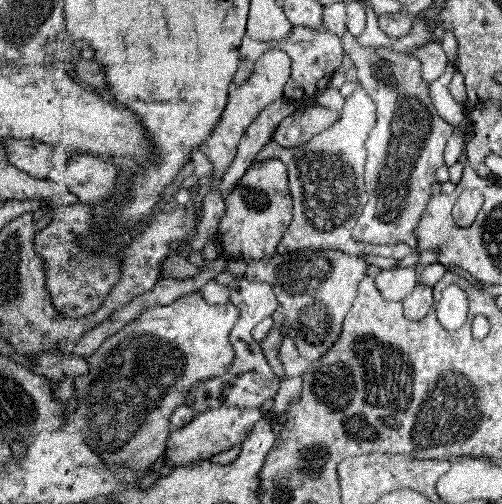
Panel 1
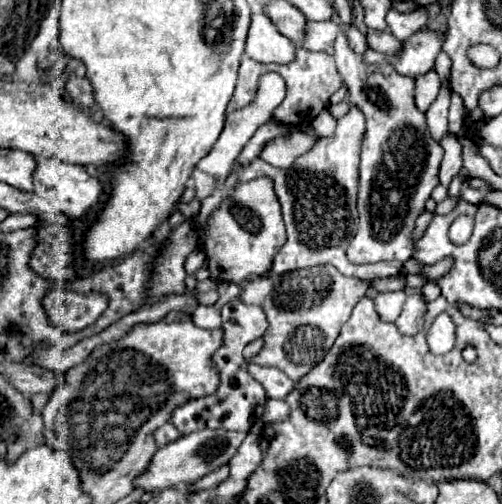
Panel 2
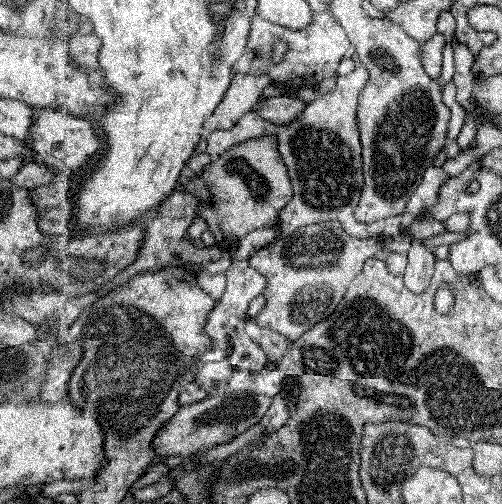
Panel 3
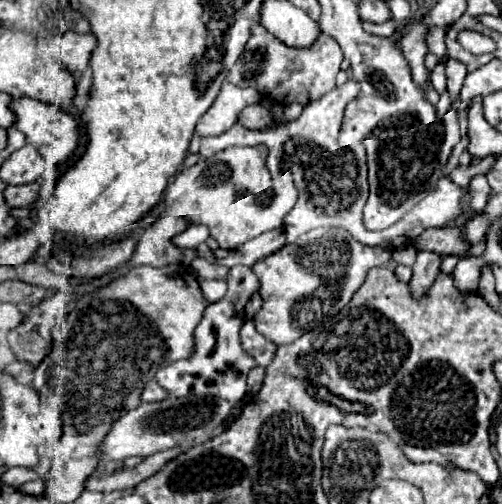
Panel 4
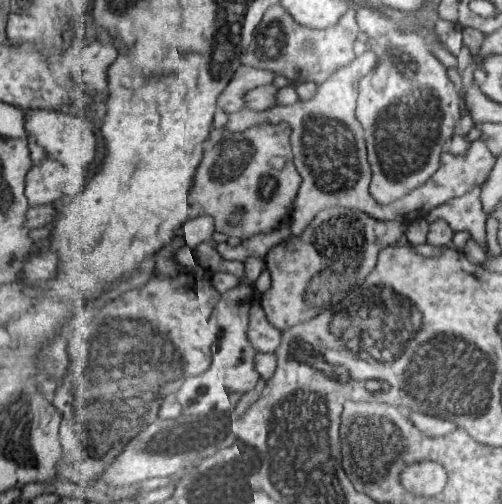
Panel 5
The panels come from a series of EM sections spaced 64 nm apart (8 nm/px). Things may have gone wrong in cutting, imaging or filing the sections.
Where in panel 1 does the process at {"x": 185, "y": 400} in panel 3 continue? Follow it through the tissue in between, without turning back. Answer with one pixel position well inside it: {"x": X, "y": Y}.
{"x": 180, "y": 417}

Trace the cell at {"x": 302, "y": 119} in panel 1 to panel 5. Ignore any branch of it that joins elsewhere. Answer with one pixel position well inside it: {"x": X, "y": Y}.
{"x": 259, "y": 99}

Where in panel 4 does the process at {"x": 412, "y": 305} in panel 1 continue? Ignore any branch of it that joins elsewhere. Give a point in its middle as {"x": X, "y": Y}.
{"x": 427, "y": 267}

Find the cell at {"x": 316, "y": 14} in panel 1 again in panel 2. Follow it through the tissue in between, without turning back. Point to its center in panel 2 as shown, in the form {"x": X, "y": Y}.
{"x": 290, "y": 22}

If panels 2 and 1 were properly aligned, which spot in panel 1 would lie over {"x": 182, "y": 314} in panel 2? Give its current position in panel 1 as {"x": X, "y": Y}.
{"x": 190, "y": 295}

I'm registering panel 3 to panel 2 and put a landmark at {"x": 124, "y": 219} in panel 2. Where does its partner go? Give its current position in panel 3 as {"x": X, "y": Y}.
{"x": 129, "y": 177}

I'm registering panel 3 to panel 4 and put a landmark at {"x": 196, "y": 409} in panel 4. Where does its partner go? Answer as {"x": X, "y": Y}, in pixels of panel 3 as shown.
{"x": 231, "y": 410}

